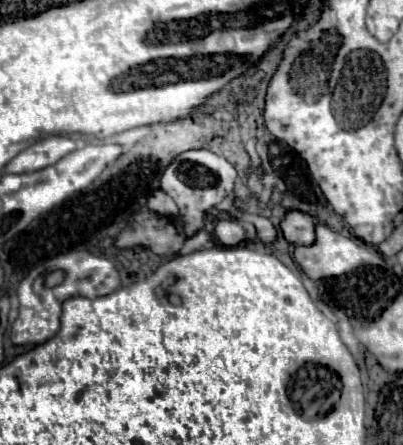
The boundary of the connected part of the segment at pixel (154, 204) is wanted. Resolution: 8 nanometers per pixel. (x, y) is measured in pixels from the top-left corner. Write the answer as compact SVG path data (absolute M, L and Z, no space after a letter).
M155 191L151 197L149 197L149 207L153 211L157 211L159 215L167 215L167 217L177 217L177 205L175 201L165 193L165 191Z

